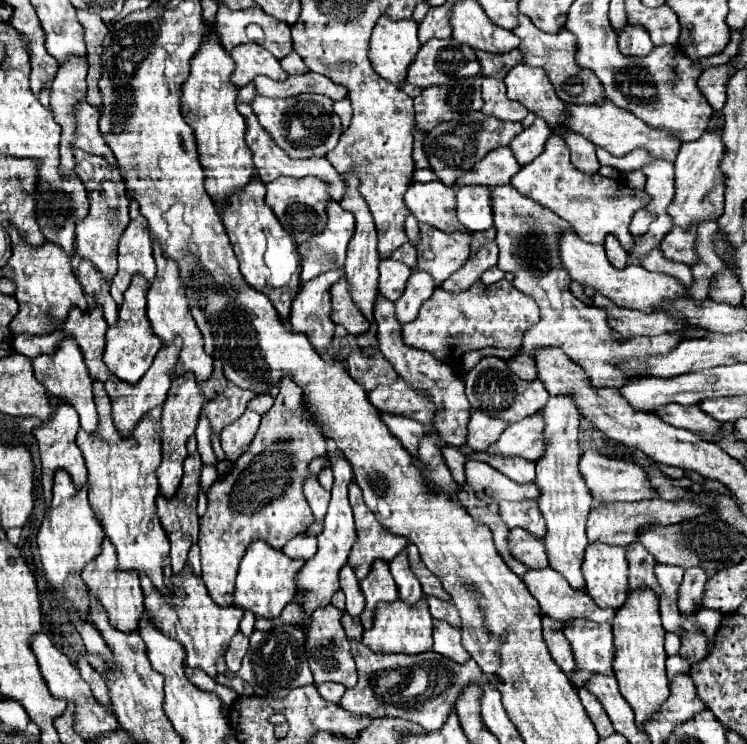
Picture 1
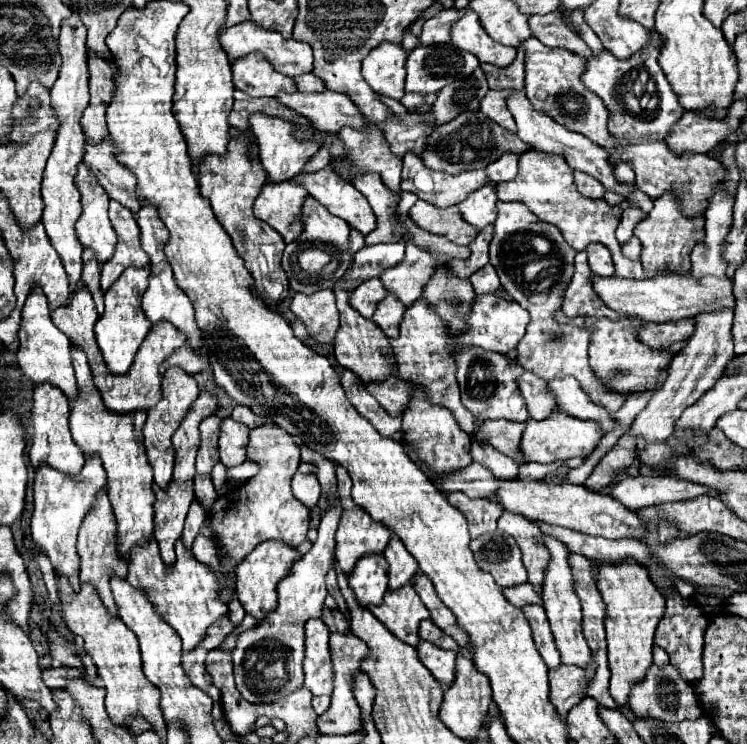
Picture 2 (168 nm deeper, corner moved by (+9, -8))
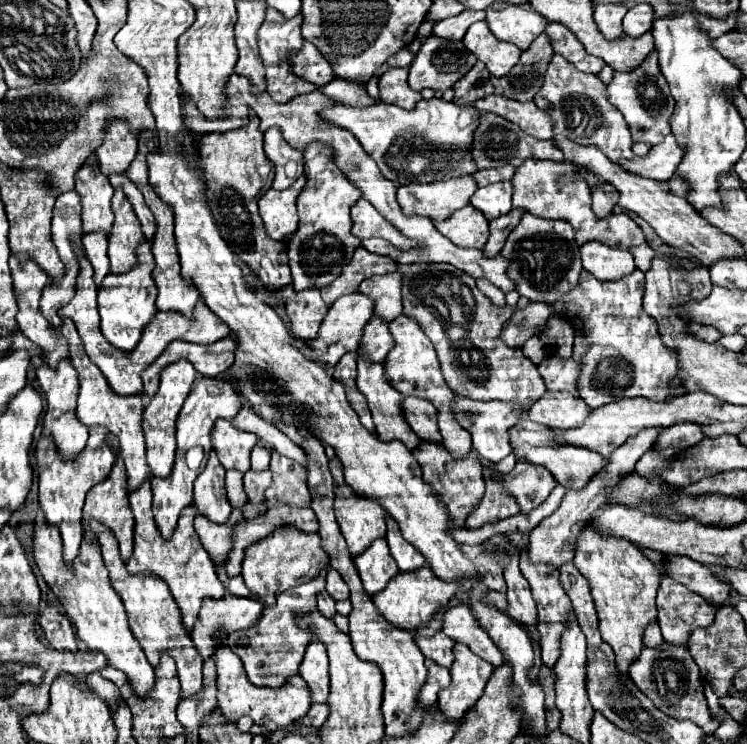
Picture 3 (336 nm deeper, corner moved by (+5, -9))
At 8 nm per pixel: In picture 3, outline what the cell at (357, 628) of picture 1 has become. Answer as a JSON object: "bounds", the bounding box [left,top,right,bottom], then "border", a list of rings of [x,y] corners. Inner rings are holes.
{"bounds":[318,591,336,619],"border":[[[322,591],[322,593],[318,595],[318,611],[320,611],[326,619],[332,619],[334,613],[336,613],[336,601],[334,601],[326,591]]]}

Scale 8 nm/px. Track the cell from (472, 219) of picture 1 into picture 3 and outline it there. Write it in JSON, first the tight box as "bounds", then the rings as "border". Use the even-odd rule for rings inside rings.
{"bounds":[470,181,512,221],"border":[[[510,181],[502,183],[492,183],[486,187],[478,187],[474,195],[470,197],[470,203],[482,211],[482,215],[492,221],[500,215],[506,215],[512,211],[512,185]]]}

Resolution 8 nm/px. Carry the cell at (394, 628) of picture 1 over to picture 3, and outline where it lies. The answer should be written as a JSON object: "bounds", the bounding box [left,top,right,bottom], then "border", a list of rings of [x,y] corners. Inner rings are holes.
{"bounds":[372,565,458,633],"border":[[[424,565],[422,569],[416,569],[412,573],[398,573],[386,585],[386,589],[382,589],[380,593],[376,593],[372,597],[372,601],[386,621],[390,621],[392,625],[396,625],[400,629],[416,633],[418,627],[428,625],[432,621],[432,617],[438,613],[438,609],[442,609],[442,605],[446,605],[446,601],[450,601],[450,597],[454,597],[456,589],[458,589],[458,585],[438,581],[438,577],[434,577],[434,573],[430,573],[428,565]]]}

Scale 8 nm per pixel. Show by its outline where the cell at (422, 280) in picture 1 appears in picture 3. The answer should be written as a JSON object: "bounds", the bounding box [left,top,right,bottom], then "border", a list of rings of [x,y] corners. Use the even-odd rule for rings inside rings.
{"bounds":[360,315,394,361],"border":[[[374,315],[362,335],[362,345],[360,345],[362,353],[370,353],[370,357],[374,357],[374,361],[384,361],[386,353],[392,347],[394,347],[394,339],[388,329],[388,323],[380,315]]]}

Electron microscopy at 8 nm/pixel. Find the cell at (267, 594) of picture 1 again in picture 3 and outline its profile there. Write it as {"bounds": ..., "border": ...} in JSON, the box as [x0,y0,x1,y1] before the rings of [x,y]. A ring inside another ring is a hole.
{"bounds":[242,529,328,607],"border":[[[276,529],[272,535],[246,547],[246,557],[242,563],[242,577],[246,587],[258,597],[266,607],[274,605],[278,591],[302,585],[316,577],[328,565],[328,553],[320,545],[318,533],[302,533],[298,529]]]}

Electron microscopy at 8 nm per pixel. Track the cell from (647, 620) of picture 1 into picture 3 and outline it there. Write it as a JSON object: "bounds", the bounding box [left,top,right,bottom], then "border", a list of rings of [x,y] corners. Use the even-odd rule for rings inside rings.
{"bounds":[574,527,660,675],"border":[[[586,527],[578,537],[574,565],[592,587],[592,597],[600,619],[600,633],[614,649],[618,673],[628,675],[630,665],[644,649],[644,629],[656,621],[656,591],[660,569],[650,563],[642,549],[634,543],[616,537],[598,537],[598,533],[594,533],[590,527]]]}

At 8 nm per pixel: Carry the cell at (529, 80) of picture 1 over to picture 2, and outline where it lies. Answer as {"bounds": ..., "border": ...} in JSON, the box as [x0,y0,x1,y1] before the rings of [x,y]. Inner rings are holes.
{"bounds":[508,92,634,200],"border":[[[514,92],[514,94],[508,98],[508,110],[512,112],[512,116],[514,116],[514,120],[516,120],[516,126],[518,126],[518,132],[516,132],[516,134],[518,134],[520,140],[524,140],[526,144],[534,146],[536,150],[552,152],[552,154],[562,154],[562,156],[566,158],[566,162],[568,162],[574,170],[580,170],[580,172],[586,172],[586,174],[594,176],[606,190],[620,194],[624,200],[630,200],[630,196],[632,196],[632,192],[634,192],[634,186],[626,186],[626,184],[616,182],[616,178],[614,178],[614,166],[612,166],[612,164],[606,164],[608,152],[606,152],[604,148],[600,148],[598,144],[594,144],[592,140],[588,140],[588,138],[582,136],[582,134],[576,134],[576,132],[566,130],[564,126],[560,126],[558,122],[554,122],[550,116],[546,116],[546,114],[542,114],[542,112],[536,112],[524,92]]]}

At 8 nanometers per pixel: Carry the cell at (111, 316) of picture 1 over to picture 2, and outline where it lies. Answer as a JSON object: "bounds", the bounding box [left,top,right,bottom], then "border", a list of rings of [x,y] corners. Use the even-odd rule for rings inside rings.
{"bounds":[82,250,104,314],"border":[[[84,250],[82,258],[84,258],[82,284],[86,288],[90,288],[96,310],[98,310],[98,314],[102,314],[104,312],[104,298],[102,298],[102,290],[100,290],[100,264],[98,264],[98,260],[94,260],[94,252],[90,252],[90,250]]]}

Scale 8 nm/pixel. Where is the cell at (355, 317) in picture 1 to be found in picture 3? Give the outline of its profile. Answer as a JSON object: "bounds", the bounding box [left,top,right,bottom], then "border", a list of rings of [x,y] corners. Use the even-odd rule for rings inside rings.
{"bounds":[286,289,330,339],"border":[[[318,289],[298,291],[294,299],[286,301],[286,313],[292,323],[292,335],[298,339],[316,339],[328,309],[330,305],[322,301]]]}

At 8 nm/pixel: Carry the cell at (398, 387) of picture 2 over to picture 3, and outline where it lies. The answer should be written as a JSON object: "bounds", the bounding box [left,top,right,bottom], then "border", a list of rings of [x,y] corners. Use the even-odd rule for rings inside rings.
{"bounds":[402,397,442,441],"border":[[[404,397],[402,413],[418,437],[426,437],[426,441],[442,441],[436,425],[436,409],[430,401],[420,397]]]}

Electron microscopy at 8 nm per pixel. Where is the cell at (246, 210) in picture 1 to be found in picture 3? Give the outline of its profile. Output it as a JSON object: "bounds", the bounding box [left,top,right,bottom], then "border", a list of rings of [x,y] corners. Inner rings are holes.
{"bounds":[198,117,288,287],"border":[[[250,117],[248,127],[236,131],[202,135],[198,143],[198,153],[200,153],[200,169],[204,171],[206,187],[210,193],[210,211],[214,215],[220,235],[230,245],[236,259],[244,263],[268,287],[268,279],[260,267],[260,261],[264,257],[288,259],[288,249],[284,241],[274,241],[272,237],[266,235],[266,231],[262,229],[262,219],[258,215],[258,203],[256,203],[258,195],[262,195],[274,179],[274,167],[262,149],[262,133],[258,129],[258,117]]]}

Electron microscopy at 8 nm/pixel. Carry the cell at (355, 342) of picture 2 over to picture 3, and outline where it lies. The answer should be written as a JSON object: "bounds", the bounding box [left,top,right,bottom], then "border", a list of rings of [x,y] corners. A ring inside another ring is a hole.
{"bounds":[356,353,418,449],"border":[[[358,353],[358,377],[356,377],[356,385],[358,389],[364,393],[364,397],[368,399],[374,423],[376,423],[376,433],[382,441],[392,441],[398,439],[402,441],[408,449],[414,449],[414,445],[418,445],[418,437],[414,431],[408,429],[408,425],[402,421],[402,409],[398,409],[398,405],[402,403],[402,393],[398,393],[394,389],[394,385],[390,383],[390,379],[386,377],[386,365],[384,363],[372,363],[366,355]]]}

